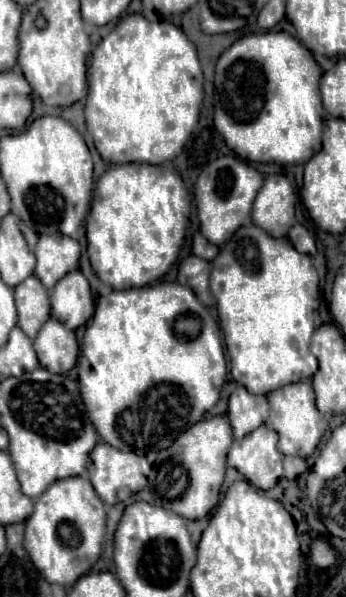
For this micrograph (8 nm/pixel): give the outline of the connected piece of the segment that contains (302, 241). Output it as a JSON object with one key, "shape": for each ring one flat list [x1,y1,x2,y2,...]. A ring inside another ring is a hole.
{"shape":[[302,224,292,226,292,232,288,232,288,238,292,240,292,244,298,252,304,252,304,254,310,254,310,256,316,254,316,242]]}

